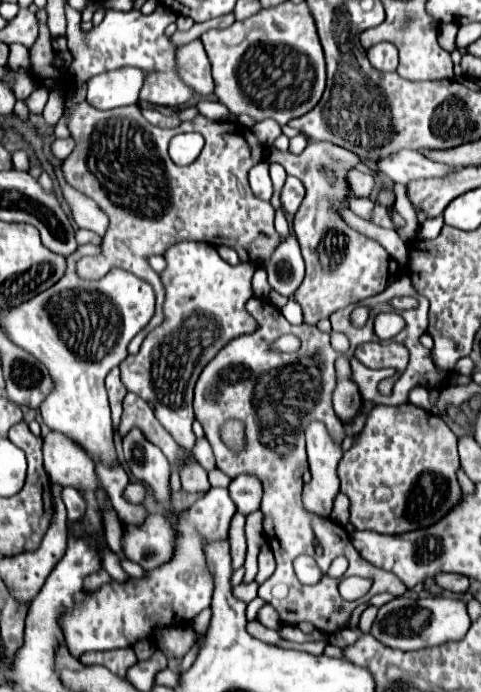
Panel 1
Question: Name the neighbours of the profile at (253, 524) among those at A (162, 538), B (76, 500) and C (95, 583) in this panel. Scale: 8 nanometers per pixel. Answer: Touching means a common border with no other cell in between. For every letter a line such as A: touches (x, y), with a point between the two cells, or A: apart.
A: apart
B: apart
C: apart

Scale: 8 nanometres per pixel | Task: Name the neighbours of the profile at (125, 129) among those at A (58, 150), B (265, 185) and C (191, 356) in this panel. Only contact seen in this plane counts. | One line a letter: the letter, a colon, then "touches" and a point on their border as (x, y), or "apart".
A: touches (71, 150)
B: touches (249, 184)
C: touches (162, 314)

